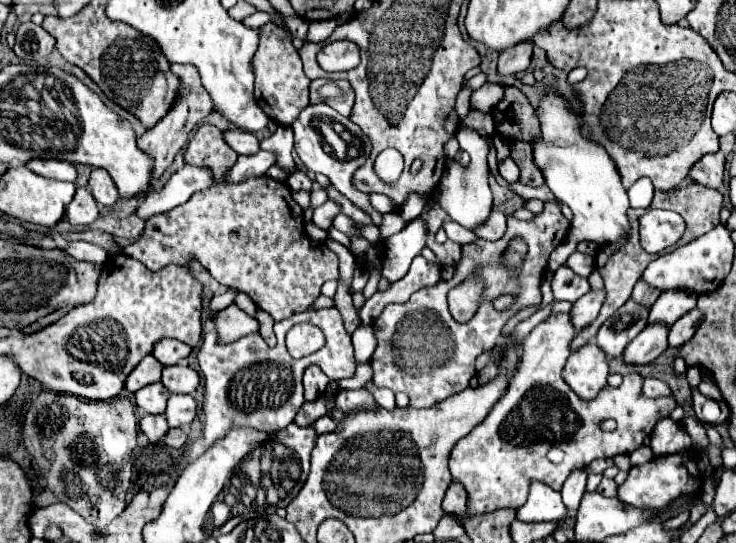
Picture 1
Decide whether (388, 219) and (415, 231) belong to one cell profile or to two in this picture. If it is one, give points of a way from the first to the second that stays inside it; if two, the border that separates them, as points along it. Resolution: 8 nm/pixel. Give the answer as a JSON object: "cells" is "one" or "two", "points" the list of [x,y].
{"cells":"two","points":[[386,240],[389,237],[391,237],[391,235],[395,235],[395,233],[399,233],[399,231],[402,231],[408,225],[408,222]]}

